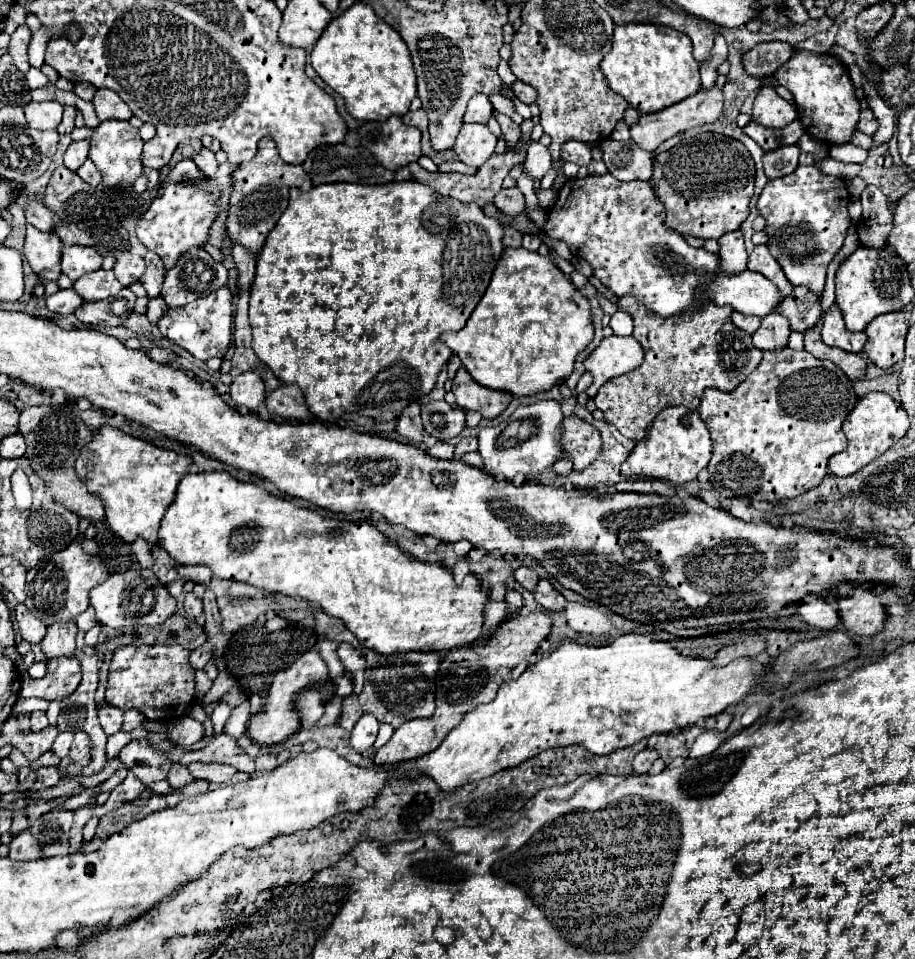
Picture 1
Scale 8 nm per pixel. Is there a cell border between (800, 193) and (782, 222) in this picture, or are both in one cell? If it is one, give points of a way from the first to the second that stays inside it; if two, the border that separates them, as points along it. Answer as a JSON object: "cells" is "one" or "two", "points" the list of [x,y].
{"cells":"one","points":[[782,221]]}

